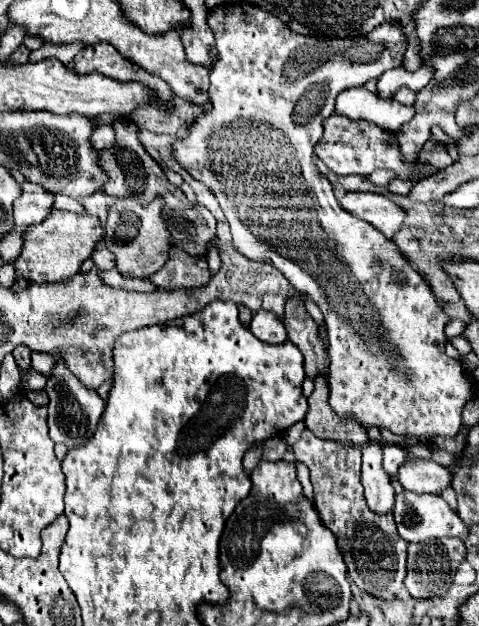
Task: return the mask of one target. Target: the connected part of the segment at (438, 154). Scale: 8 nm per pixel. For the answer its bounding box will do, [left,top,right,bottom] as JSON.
[420,140,454,170]

